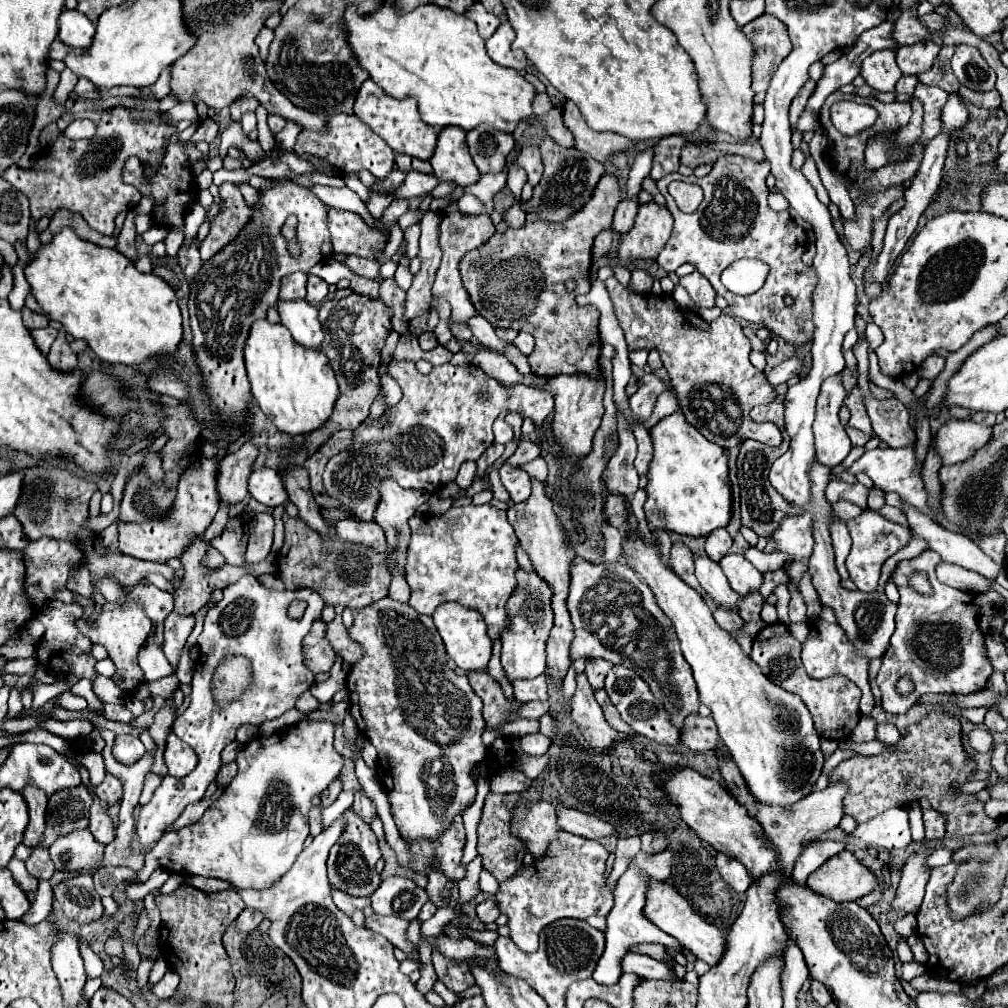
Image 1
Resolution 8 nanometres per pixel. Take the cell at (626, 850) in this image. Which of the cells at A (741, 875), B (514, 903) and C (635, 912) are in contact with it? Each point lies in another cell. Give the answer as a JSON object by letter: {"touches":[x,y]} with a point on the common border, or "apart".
{"A":"apart","B":{"touches":[606,884]},"C":{"touches":[626,869]}}

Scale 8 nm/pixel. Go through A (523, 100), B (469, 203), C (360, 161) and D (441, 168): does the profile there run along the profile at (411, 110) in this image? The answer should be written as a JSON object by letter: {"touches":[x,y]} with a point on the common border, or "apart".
{"A":{"touches":[404,98]},"B":"apart","C":{"touches":[374,132]},"D":{"touches":[435,145]}}

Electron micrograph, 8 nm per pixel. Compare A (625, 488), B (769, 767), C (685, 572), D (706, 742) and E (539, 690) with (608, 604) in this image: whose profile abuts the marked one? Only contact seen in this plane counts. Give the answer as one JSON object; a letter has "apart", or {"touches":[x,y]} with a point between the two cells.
{"A":"apart","B":{"touches":[670,622]},"C":"apart","D":{"touches":[686,717]},"E":"apart"}

